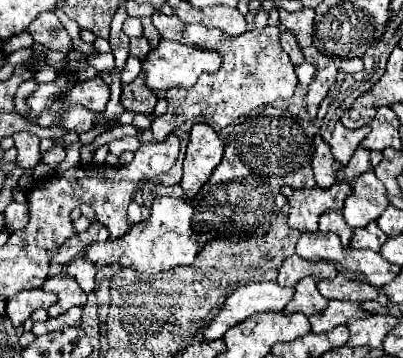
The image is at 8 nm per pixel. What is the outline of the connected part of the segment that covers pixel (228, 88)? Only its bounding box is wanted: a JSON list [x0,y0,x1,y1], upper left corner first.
[179,25,297,125]

